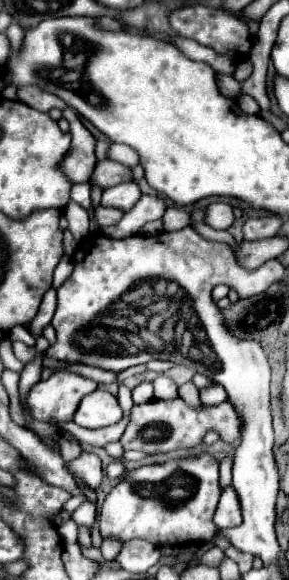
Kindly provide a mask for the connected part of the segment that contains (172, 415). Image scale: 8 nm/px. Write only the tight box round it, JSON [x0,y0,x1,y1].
[120,397,240,455]

